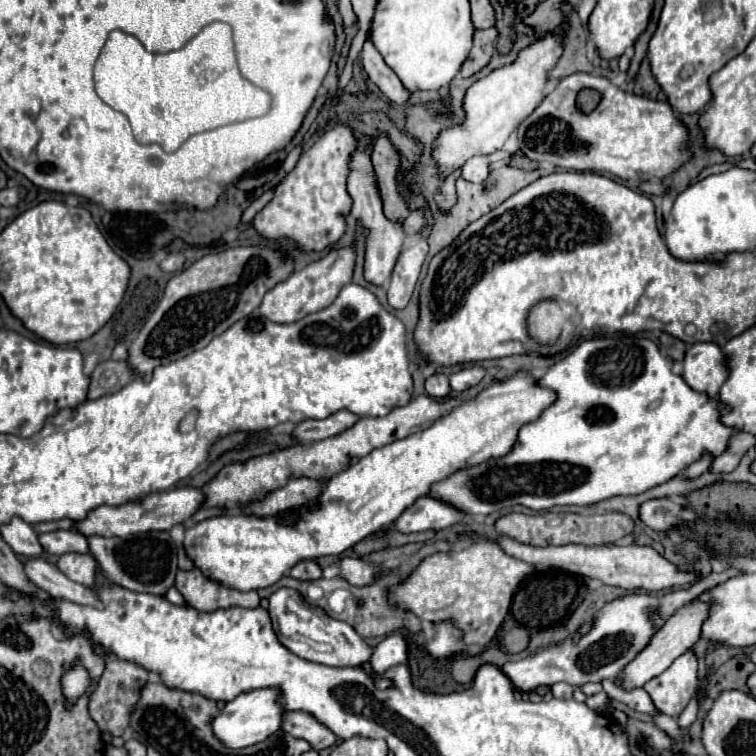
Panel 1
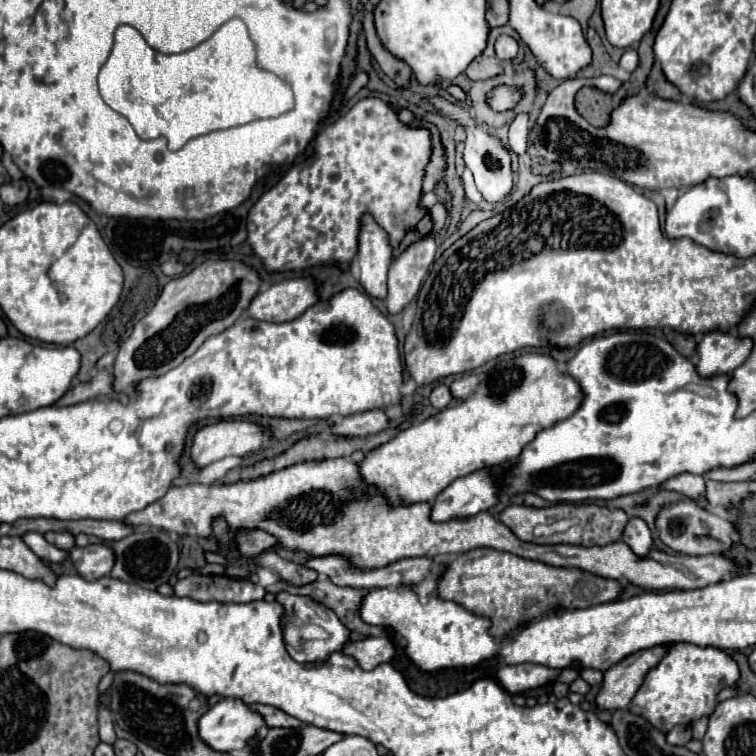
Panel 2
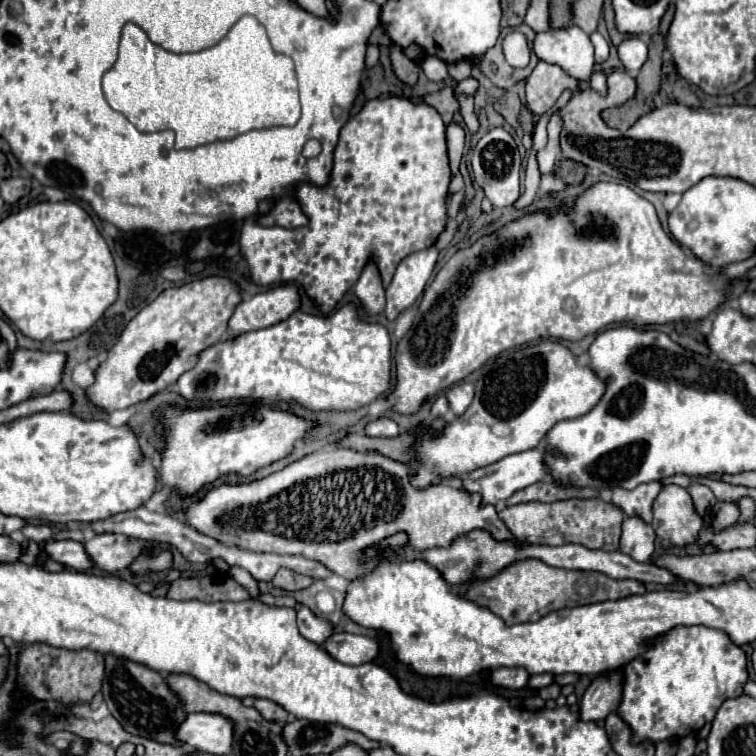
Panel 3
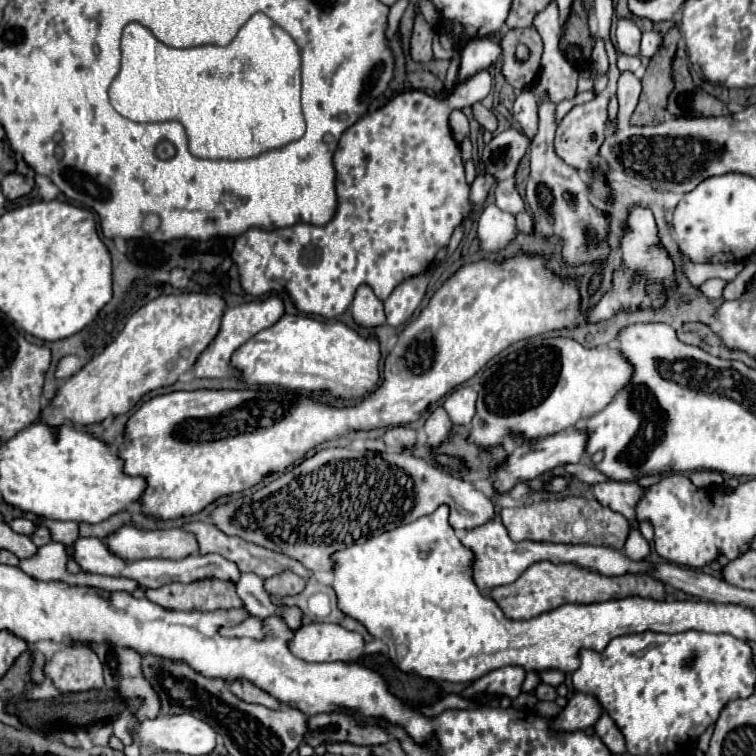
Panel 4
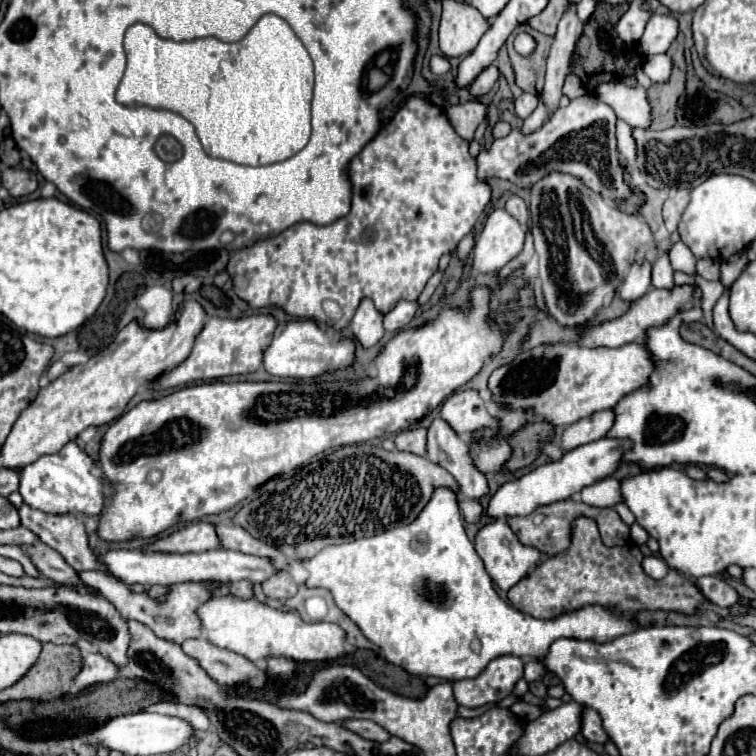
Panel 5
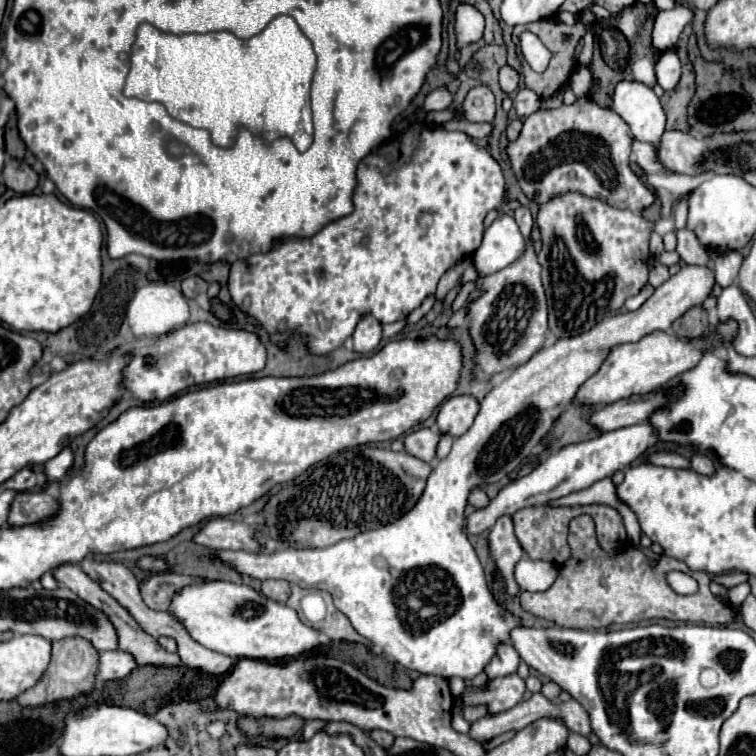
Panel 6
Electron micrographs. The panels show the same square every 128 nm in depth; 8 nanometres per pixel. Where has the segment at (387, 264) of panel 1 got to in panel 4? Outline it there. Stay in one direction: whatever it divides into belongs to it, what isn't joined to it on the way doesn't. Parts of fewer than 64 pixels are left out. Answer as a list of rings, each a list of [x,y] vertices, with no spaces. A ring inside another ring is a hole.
[[[368,284],[358,286],[352,300],[352,316],[360,326],[380,326],[386,324],[382,300],[376,298],[374,290]]]

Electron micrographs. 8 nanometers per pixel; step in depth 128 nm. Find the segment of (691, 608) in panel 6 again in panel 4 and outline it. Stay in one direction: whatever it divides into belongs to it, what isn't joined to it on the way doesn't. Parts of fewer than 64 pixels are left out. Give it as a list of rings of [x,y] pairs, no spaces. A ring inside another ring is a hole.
[[[536,562],[528,566],[522,576],[506,586],[496,586],[488,594],[510,620],[530,620],[536,618],[552,608],[558,608],[566,602],[578,602],[578,604],[594,604],[594,602],[606,602],[614,598],[628,598],[628,596],[642,596],[642,598],[654,598],[662,600],[664,584],[654,580],[648,574],[624,574],[624,576],[602,576],[598,572],[590,572],[584,568],[578,568],[574,564],[552,564],[552,562]]]

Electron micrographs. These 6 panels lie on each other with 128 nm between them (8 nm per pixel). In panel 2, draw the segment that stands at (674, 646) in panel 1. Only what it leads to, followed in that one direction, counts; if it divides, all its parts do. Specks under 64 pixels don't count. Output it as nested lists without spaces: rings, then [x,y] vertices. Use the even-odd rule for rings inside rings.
[[[670,644],[638,650],[624,660],[616,662],[604,672],[602,690],[596,698],[596,706],[602,710],[628,708],[636,690],[642,686],[646,674],[666,656]]]

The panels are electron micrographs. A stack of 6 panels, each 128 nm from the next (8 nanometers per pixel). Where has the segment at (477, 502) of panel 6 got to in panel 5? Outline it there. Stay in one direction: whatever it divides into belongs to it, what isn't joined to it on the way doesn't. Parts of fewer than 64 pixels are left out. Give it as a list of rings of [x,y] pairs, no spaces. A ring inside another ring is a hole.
[[[436,416],[428,428],[426,452],[430,462],[446,468],[458,480],[462,494],[474,500],[488,494],[486,476],[476,468],[468,442],[464,442],[440,416]]]

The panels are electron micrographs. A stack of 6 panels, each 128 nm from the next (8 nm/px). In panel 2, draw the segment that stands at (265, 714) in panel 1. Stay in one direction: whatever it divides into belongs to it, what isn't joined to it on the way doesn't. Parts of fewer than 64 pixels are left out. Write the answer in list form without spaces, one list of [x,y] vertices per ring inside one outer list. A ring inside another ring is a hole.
[[[220,698],[200,718],[200,738],[216,752],[240,750],[254,740],[266,722],[240,698]]]

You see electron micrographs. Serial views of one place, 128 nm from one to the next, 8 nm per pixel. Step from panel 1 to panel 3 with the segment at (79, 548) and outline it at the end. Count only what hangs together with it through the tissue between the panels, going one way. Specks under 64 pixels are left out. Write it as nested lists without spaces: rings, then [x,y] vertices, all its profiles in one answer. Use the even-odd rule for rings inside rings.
[[[28,524],[28,528],[22,528],[22,532],[24,532],[24,536],[28,540],[34,540],[38,544],[46,542],[46,540],[50,540],[54,536],[52,526],[48,526],[48,524]]]

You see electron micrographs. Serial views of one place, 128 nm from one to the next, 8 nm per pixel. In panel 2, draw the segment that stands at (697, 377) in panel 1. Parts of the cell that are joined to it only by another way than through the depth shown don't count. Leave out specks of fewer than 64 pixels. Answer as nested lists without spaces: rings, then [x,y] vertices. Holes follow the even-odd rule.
[[[704,334],[696,346],[696,372],[700,378],[714,378],[736,370],[752,350],[752,340],[734,338],[732,334]]]

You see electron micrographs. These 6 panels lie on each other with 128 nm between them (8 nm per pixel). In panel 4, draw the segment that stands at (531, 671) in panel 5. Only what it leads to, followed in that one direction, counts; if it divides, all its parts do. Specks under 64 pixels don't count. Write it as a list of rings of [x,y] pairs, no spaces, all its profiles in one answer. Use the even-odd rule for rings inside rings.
[[[546,670],[546,672],[540,672],[540,678],[542,678],[544,684],[550,684],[550,686],[557,687],[564,682],[566,674],[560,672],[560,670]]]

